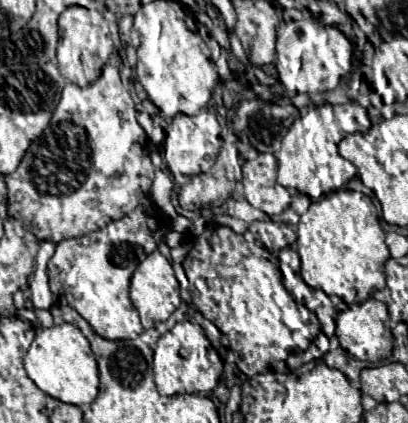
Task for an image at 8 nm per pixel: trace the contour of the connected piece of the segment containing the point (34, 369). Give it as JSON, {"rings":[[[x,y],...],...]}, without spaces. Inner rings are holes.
{"rings":[[[75,324],[41,328],[25,354],[25,370],[39,390],[43,390],[47,396],[59,402],[73,406],[87,406],[97,398],[99,392],[97,362],[89,348],[87,338]]]}

